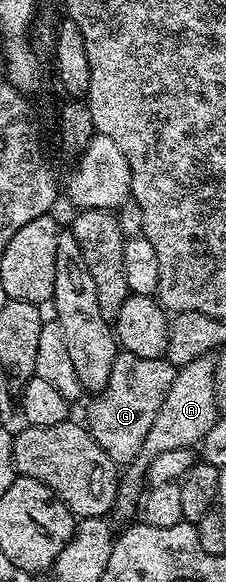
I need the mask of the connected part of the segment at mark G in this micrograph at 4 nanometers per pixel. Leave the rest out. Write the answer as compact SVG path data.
M126 351L115 357L107 385L90 398L93 400L89 403L87 422L90 437L113 463L128 465L140 455L143 441L147 441L147 433L155 422L155 413L159 413L159 405L163 405L163 397L167 397L167 389L171 389L176 372L177 368L164 357L135 357L135 353Z

